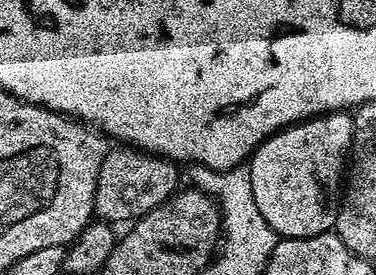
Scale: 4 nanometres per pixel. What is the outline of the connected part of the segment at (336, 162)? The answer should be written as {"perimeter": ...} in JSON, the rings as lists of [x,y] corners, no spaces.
{"perimeter":[[[334,111],[326,115],[317,115],[315,119],[305,119],[303,123],[294,123],[290,127],[271,135],[269,139],[264,139],[256,146],[256,150],[250,156],[247,164],[250,173],[250,189],[254,189],[254,205],[258,205],[258,213],[266,219],[266,225],[276,232],[280,239],[306,239],[315,235],[329,234],[336,226],[336,215],[340,211],[342,202],[342,180],[346,175],[346,164],[350,159],[352,149],[352,116],[343,111]]]}

